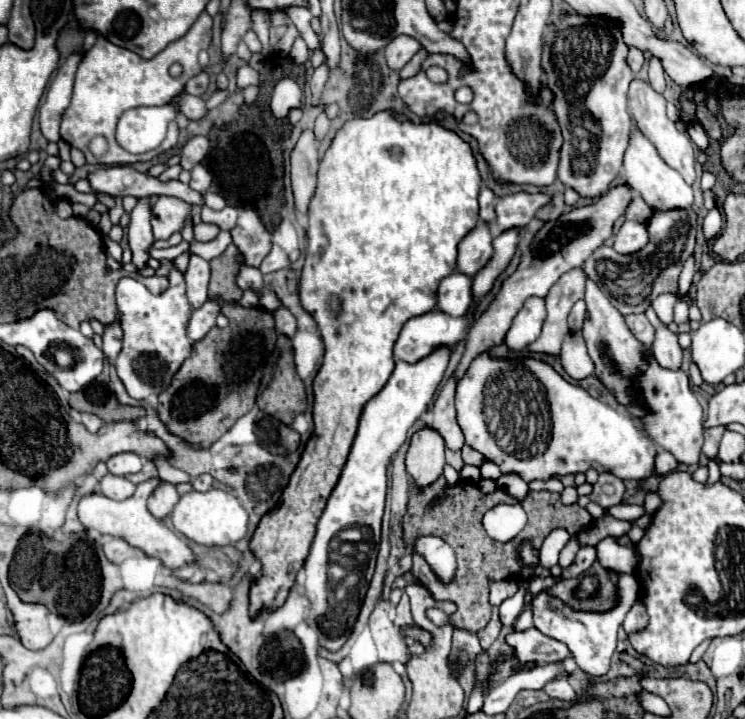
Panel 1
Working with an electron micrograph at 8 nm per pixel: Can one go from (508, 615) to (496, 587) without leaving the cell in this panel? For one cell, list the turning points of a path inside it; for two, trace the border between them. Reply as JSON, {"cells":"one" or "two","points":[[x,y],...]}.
{"cells":"two","points":[[498,607],[507,598],[511,598],[511,596],[516,595],[516,593],[519,591],[518,581]]}

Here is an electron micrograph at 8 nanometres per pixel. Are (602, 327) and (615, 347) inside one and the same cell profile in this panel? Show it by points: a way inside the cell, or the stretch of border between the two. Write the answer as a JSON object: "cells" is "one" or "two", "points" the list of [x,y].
{"cells":"one","points":[[611,337]]}

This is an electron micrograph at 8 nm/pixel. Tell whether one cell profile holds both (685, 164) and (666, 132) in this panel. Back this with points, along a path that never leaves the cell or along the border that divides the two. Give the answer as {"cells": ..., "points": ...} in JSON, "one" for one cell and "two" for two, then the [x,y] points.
{"cells":"one","points":[[686,160]]}

